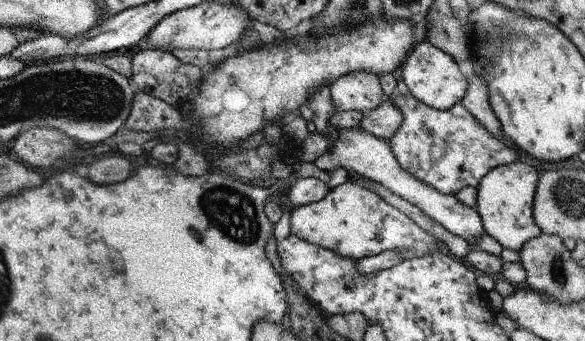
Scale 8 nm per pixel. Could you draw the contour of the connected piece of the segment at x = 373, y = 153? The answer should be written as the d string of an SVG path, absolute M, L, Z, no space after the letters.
M362 127L349 129L335 129L335 140L332 147L326 151L321 157L318 157L314 164L320 168L332 172L337 168L345 168L350 172L357 172L364 179L369 179L373 182L380 182L384 188L388 188L418 206L424 214L436 220L438 224L442 224L448 232L456 234L464 238L469 244L475 241L482 233L486 233L481 221L479 212L471 206L460 202L454 195L442 194L438 189L431 187L431 184L423 183L417 176L411 175L402 165L396 160L391 144L386 139L379 139L371 132L363 131Z

